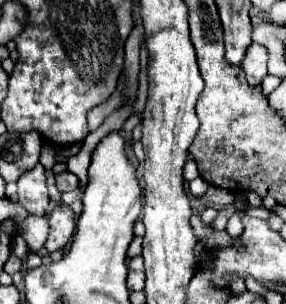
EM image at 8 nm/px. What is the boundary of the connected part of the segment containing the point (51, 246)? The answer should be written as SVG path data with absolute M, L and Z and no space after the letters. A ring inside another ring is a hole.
M58 204L50 212L48 220L50 220L50 234L48 234L48 240L44 246L48 252L54 252L54 250L64 248L66 242L70 240L70 236L74 234L76 216L68 204Z

